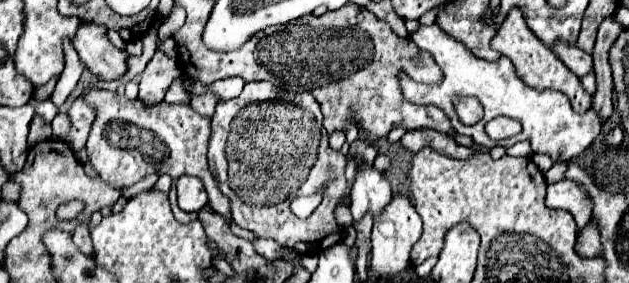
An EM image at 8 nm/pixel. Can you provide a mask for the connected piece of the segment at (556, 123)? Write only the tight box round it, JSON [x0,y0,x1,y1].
[397,24,603,160]

